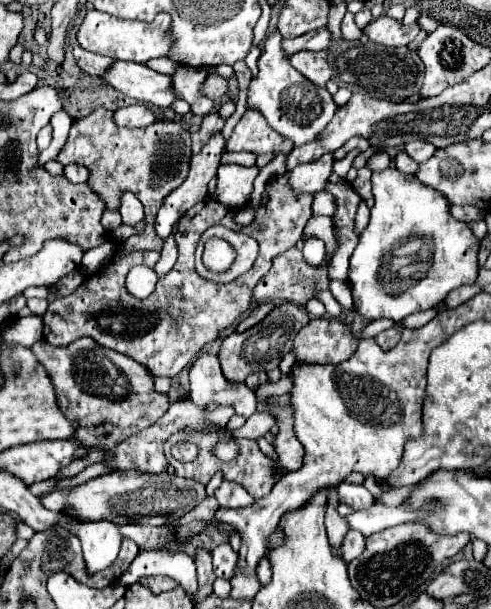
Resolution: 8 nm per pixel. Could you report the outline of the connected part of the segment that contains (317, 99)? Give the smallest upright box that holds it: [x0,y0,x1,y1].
[249,31,337,145]

